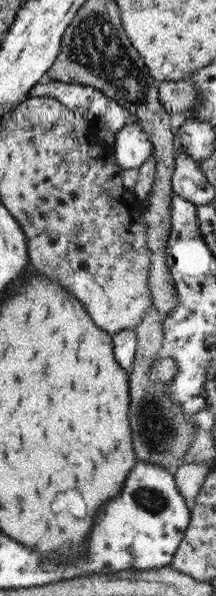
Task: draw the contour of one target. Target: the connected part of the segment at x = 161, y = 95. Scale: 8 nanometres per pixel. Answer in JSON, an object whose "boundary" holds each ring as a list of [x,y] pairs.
{"boundary":[[[187,78],[176,81],[164,80],[157,85],[157,97],[167,112],[181,112],[198,107],[197,90]]]}

